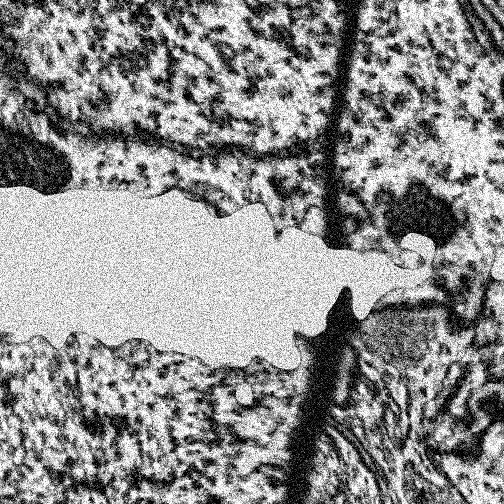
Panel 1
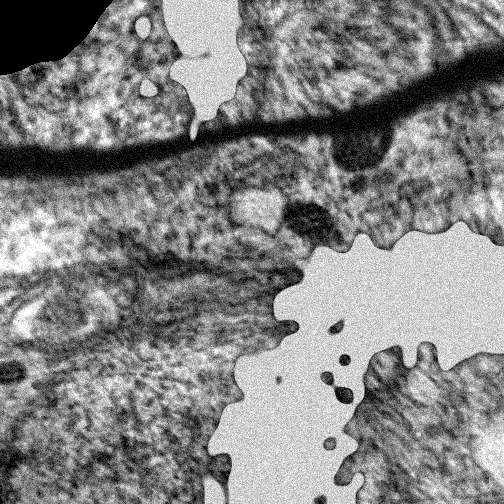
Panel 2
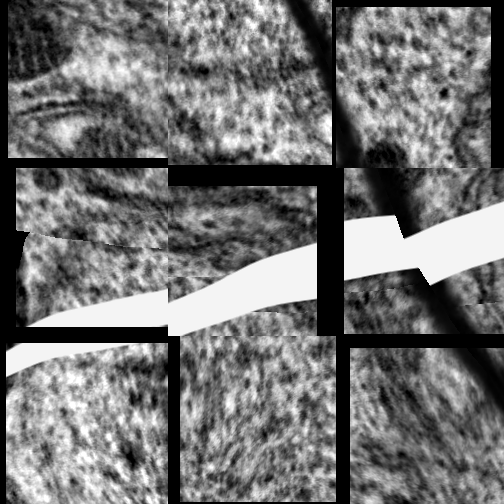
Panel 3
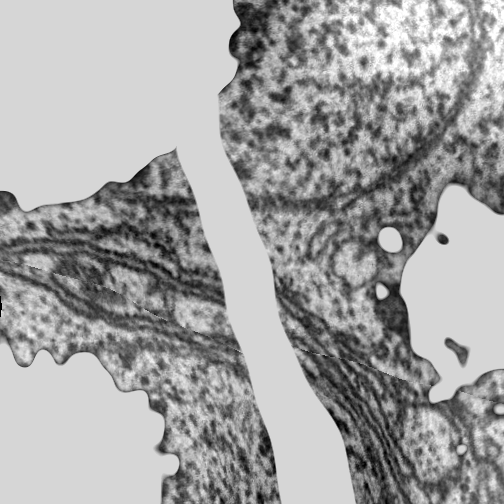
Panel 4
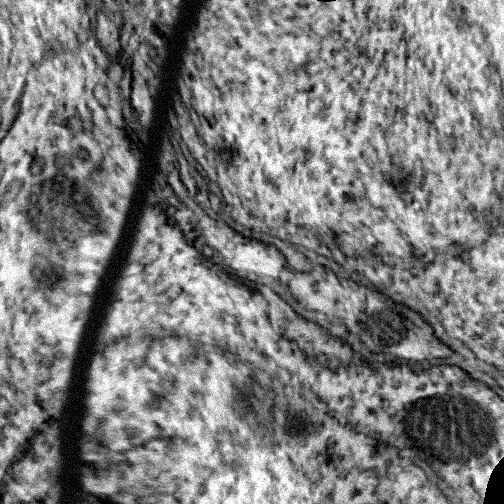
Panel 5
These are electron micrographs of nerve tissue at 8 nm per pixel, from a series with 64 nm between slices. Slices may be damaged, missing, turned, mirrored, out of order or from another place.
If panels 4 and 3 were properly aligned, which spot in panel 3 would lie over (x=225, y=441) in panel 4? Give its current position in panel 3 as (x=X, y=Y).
(x=265, y=355)

